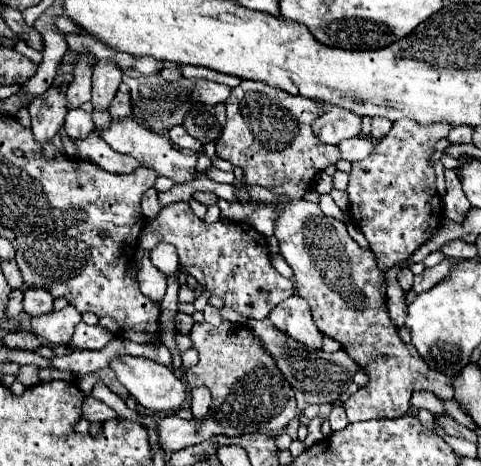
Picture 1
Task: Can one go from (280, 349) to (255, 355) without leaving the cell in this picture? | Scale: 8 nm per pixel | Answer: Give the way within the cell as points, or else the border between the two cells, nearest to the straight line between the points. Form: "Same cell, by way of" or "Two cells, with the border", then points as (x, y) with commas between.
Two cells, with the border (256, 335), (256, 338), (260, 339), (268, 354), (272, 355), (272, 358), (276, 361), (276, 366), (280, 370)

